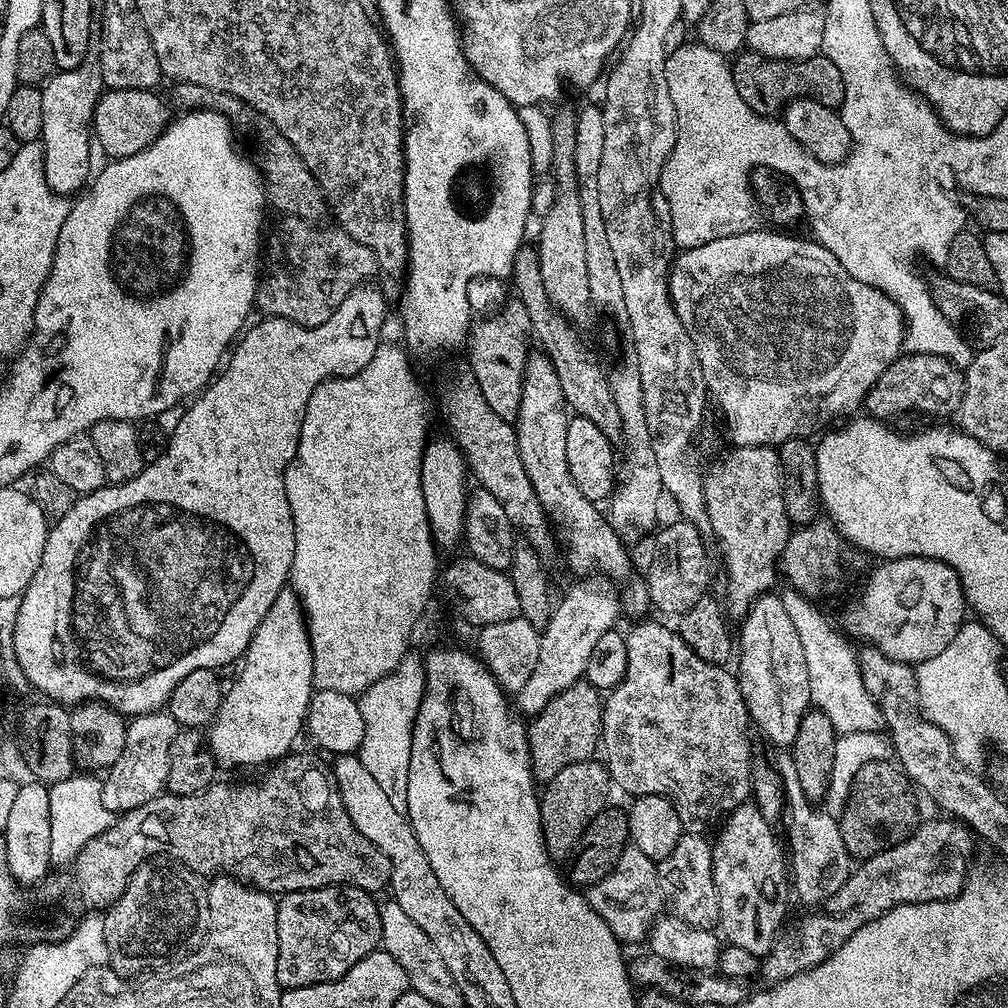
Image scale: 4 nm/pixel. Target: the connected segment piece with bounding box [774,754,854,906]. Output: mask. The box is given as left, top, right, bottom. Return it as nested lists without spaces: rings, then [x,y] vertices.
[[[784,754],[784,756],[780,756],[774,761],[774,767],[777,772],[780,773],[780,782],[784,785],[784,802],[786,805],[786,820],[788,816],[788,840],[786,836],[786,844],[787,847],[790,849],[790,888],[791,891],[794,893],[795,899],[796,896],[798,899],[801,900],[804,904],[812,904],[808,906],[823,906],[825,902],[828,901],[830,897],[834,894],[838,894],[838,890],[842,890],[842,886],[846,882],[846,878],[852,873],[852,869],[854,867],[854,861],[851,856],[849,856],[848,851],[846,850],[846,846],[842,842],[842,834],[840,833],[840,826],[839,823],[832,816],[828,814],[827,811],[821,810],[819,812],[817,805],[813,803],[813,801],[808,800],[806,798],[806,794],[802,792],[802,786],[798,782],[798,774],[794,770],[794,762],[792,761],[791,755]]]

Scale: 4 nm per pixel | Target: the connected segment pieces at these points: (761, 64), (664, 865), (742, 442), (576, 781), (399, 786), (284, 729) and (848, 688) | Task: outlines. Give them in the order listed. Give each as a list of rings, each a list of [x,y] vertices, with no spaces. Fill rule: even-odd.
[[[826,55],[811,56],[805,60],[767,60],[764,56],[756,56],[753,61],[753,64],[744,60],[733,63],[732,81],[738,90],[738,98],[742,98],[742,102],[746,102],[746,106],[759,116],[771,117],[772,112],[779,113],[788,101],[798,96],[809,96],[830,109],[844,101],[842,74]]]
[[[681,835],[678,846],[674,846],[674,850],[670,850],[670,854],[666,854],[666,858],[657,863],[656,869],[658,870],[658,882],[662,886],[664,903],[670,909],[671,915],[677,916],[678,919],[684,921],[685,924],[689,924],[695,928],[712,930],[715,929],[720,922],[720,911],[718,910],[720,895],[714,886],[712,844],[708,839],[709,837],[707,835]]]
[[[784,230],[756,231],[739,232],[733,236],[723,236],[714,242],[706,242],[706,246],[685,248],[679,253],[680,257],[677,255],[673,259],[668,270],[668,290],[673,310],[676,311],[676,319],[682,326],[686,326],[690,338],[693,339],[694,350],[697,351],[698,362],[701,363],[702,374],[705,375],[708,385],[708,395],[714,404],[716,400],[717,406],[720,407],[720,412],[728,423],[728,436],[737,448],[779,446],[787,440],[808,438],[811,437],[811,432],[819,433],[827,429],[833,422],[852,414],[847,412],[854,411],[856,407],[859,409],[863,405],[874,382],[882,378],[882,370],[894,363],[902,355],[904,348],[904,315],[885,292],[866,282],[858,282],[858,278],[846,274],[842,262],[838,262],[838,258],[834,258],[830,250],[826,250],[811,238],[803,240],[800,236],[787,236],[784,233],[787,231]]]
[[[596,758],[565,766],[543,785],[539,793],[542,834],[548,855],[553,861],[567,861],[571,857],[578,838],[582,838],[588,824],[609,803],[608,788],[610,789],[608,769]]]
[[[412,654],[405,655],[390,676],[383,676],[374,682],[358,697],[362,720],[365,722],[365,736],[358,749],[362,766],[370,770],[374,782],[390,798],[394,810],[407,813],[406,786],[410,770],[410,746],[412,745],[412,727],[424,697],[424,666]]]
[[[285,588],[279,592],[278,598],[274,600],[274,604],[270,606],[266,617],[255,631],[241,666],[240,676],[225,691],[224,700],[206,738],[217,767],[223,771],[242,766],[266,766],[275,763],[293,749],[291,747],[296,738],[300,732],[303,733],[310,697],[314,693],[313,651],[310,650],[306,617],[299,597],[293,589]]]
[[[788,590],[788,593],[780,596],[780,601],[782,606],[786,606],[786,614],[790,614],[790,622],[794,622],[794,630],[798,630],[798,638],[802,641],[812,704],[824,712],[826,718],[830,718],[837,733],[881,731],[885,727],[884,715],[874,702],[870,690],[866,690],[866,682],[862,682],[857,651],[844,642],[843,635],[840,637],[836,634],[827,618],[812,605],[815,603],[809,597]]]

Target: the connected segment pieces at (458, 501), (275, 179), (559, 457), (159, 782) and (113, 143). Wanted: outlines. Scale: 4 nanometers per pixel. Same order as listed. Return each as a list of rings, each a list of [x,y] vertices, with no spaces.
[[[429,439],[424,446],[422,458],[422,498],[426,502],[426,514],[428,525],[432,531],[432,539],[441,549],[452,548],[456,543],[460,544],[464,537],[464,515],[467,512],[467,504],[470,495],[470,485],[464,479],[469,479],[468,466],[464,462],[464,456],[460,452],[455,440]]]
[[[176,82],[171,87],[172,96],[181,104],[181,109],[220,112],[227,116],[237,129],[245,128],[248,132],[256,132],[257,157],[255,156],[255,159],[258,161],[260,175],[264,177],[264,191],[271,207],[273,204],[284,216],[296,216],[300,220],[309,222],[323,221],[320,219],[323,218],[324,212],[326,216],[329,211],[328,202],[324,199],[324,192],[318,186],[314,174],[310,174],[306,162],[302,162],[302,158],[294,150],[294,146],[290,146],[290,142],[286,142],[286,138],[282,138],[282,134],[265,116],[257,115],[237,96],[231,96],[225,92],[215,92],[206,86]]]
[[[536,350],[529,355],[522,382],[522,402],[518,406],[518,414],[514,421],[518,454],[522,454],[522,466],[526,466],[526,475],[530,477],[530,486],[534,486],[534,494],[538,494],[538,502],[542,502],[544,515],[553,523],[560,522],[564,532],[564,544],[568,547],[568,564],[577,572],[577,577],[588,578],[593,574],[609,572],[612,576],[624,576],[632,568],[632,560],[624,549],[621,533],[612,527],[609,517],[599,512],[597,505],[578,490],[578,482],[574,482],[574,474],[570,474],[570,462],[566,462],[566,430],[570,416],[566,411],[562,386],[558,382],[558,374],[543,351]]]
[[[157,710],[147,712],[141,716],[131,717],[127,721],[126,727],[122,733],[124,745],[122,754],[113,762],[112,767],[107,769],[104,780],[104,804],[115,814],[123,814],[150,802],[156,796],[165,791],[168,783],[168,771],[170,770],[170,746],[174,738],[181,732],[179,724],[174,722],[174,718],[166,710]]]
[[[109,88],[100,93],[100,100],[92,115],[95,143],[112,160],[121,160],[138,154],[151,146],[170,123],[168,108],[152,90],[118,90]]]

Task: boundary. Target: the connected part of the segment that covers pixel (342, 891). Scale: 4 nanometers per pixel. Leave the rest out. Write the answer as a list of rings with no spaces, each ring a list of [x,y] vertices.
[[[335,884],[301,892],[285,892],[276,905],[278,918],[278,982],[281,989],[338,980],[380,944],[380,904],[371,892]]]

